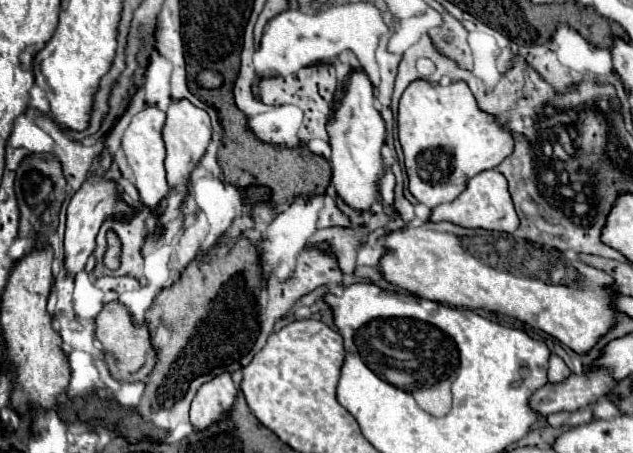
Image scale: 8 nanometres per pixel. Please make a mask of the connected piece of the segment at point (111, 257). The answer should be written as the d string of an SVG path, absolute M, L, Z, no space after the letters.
M113 232L107 234L107 242L109 242L109 250L105 254L105 264L109 268L117 268L119 266L119 254L121 254L121 248L119 248L119 240Z

